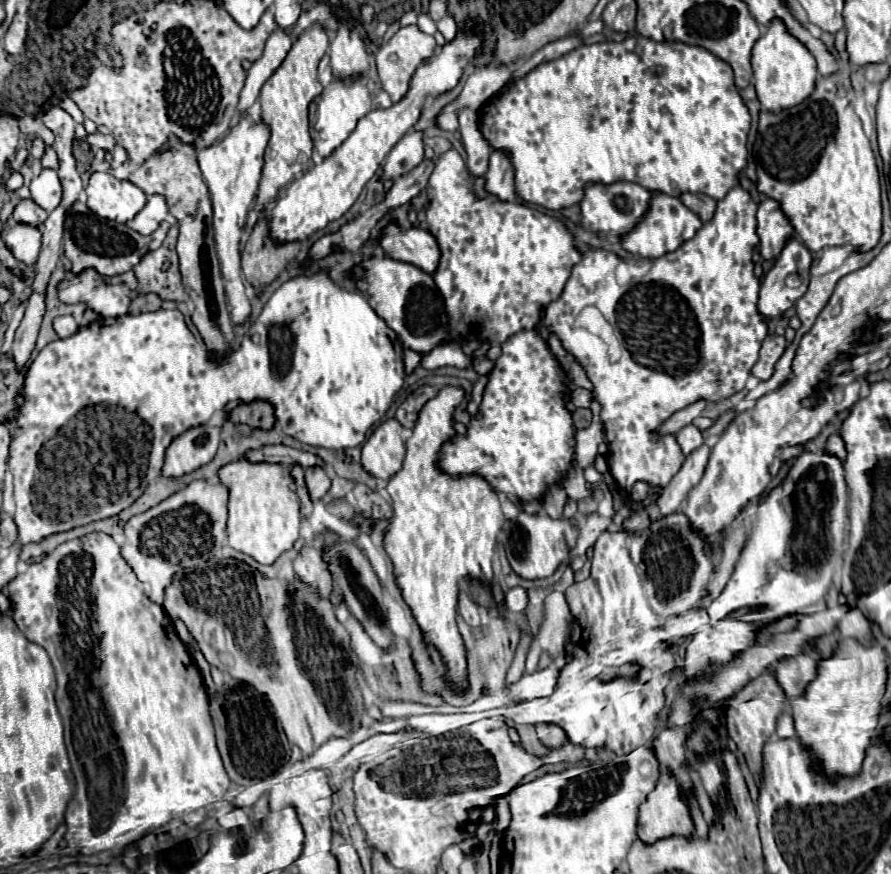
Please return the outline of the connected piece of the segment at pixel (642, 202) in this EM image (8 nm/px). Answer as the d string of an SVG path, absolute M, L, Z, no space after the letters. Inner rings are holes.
M618 181L616 185L588 185L584 199L580 203L582 209L582 225L596 235L608 239L620 239L628 235L648 213L652 201L652 193L636 183Z

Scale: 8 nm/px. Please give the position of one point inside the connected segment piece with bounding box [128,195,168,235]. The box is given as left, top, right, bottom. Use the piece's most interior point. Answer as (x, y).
(148, 219)

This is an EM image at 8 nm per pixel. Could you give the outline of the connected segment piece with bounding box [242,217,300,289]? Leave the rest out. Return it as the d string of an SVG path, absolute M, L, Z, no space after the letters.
M262 217L242 249L242 273L246 283L254 289L270 285L298 255L298 251L298 241L296 245L272 245L272 241L268 241L266 219Z

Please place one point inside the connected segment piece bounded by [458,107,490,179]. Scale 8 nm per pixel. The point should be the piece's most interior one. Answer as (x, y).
(477, 161)

